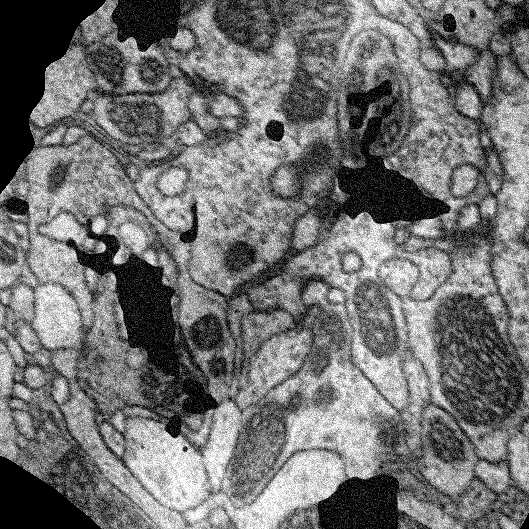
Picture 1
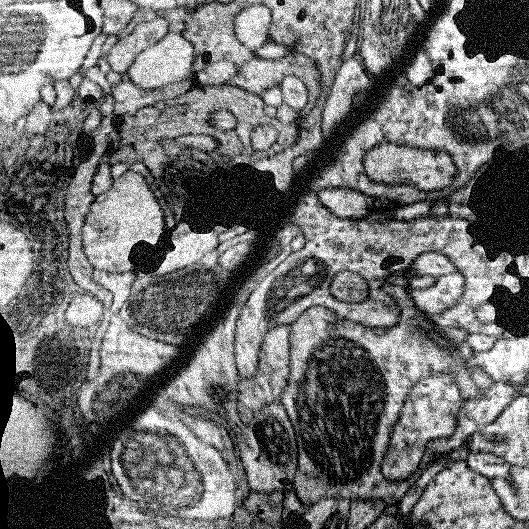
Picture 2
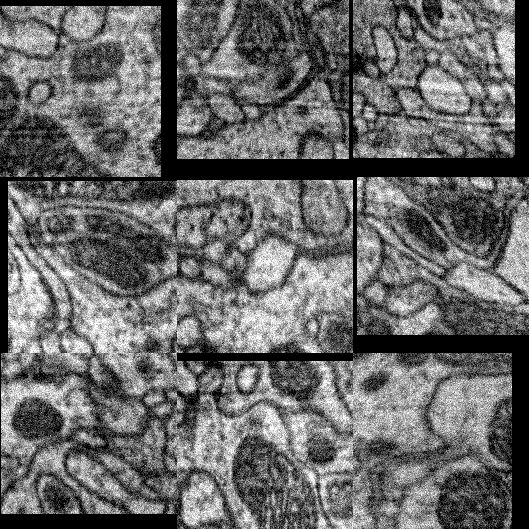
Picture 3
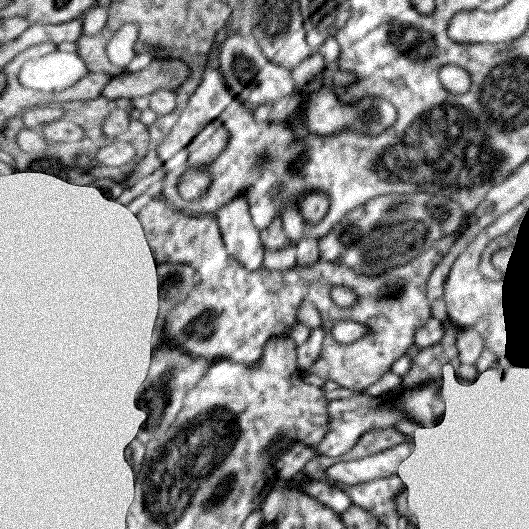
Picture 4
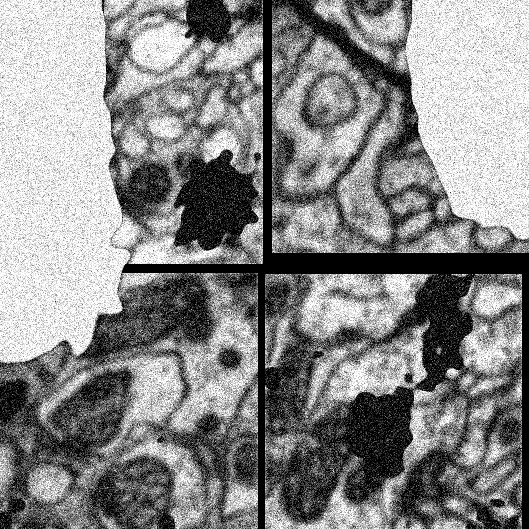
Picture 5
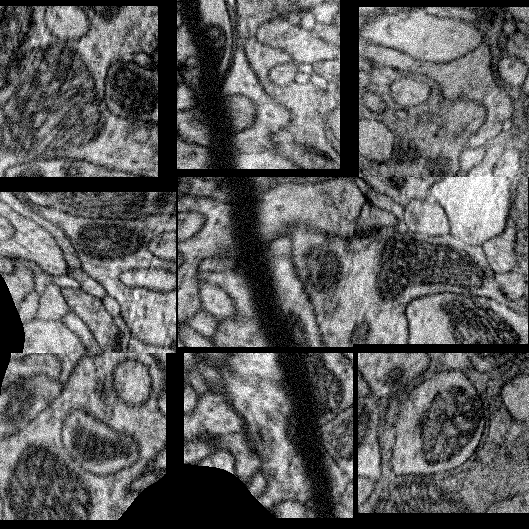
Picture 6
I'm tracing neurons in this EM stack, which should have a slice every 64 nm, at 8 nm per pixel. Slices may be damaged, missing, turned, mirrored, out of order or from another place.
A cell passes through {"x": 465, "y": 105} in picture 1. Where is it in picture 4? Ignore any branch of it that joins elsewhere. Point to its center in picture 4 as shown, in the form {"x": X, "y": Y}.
{"x": 432, "y": 333}

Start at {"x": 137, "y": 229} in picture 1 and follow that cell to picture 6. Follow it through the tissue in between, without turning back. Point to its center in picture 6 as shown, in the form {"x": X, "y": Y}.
{"x": 281, "y": 75}

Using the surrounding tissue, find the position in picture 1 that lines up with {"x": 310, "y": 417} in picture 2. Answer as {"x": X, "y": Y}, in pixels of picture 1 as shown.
{"x": 459, "y": 394}

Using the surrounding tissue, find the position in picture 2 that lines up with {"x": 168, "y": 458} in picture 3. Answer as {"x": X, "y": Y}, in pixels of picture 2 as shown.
{"x": 471, "y": 395}

